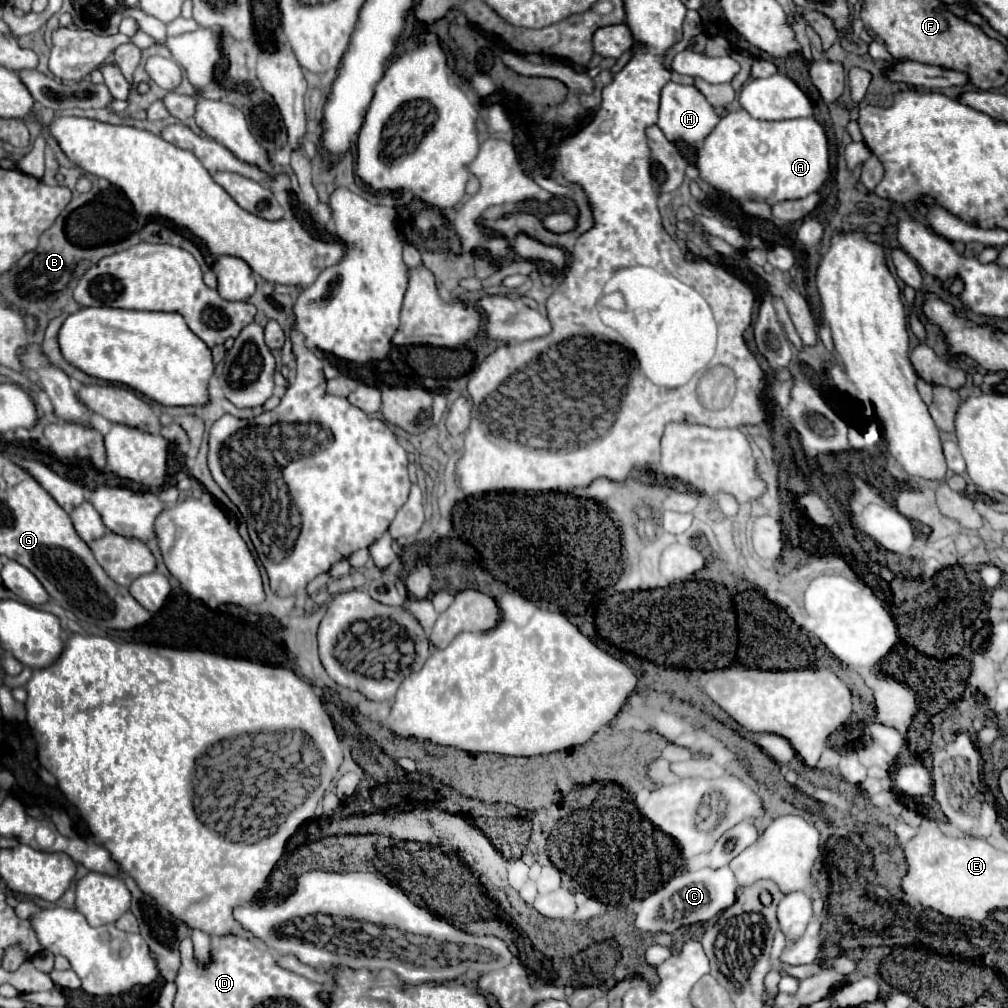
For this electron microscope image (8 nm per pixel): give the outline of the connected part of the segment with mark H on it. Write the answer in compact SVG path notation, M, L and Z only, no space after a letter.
M669 81L661 91L661 109L659 109L659 129L665 133L669 141L685 141L697 143L703 141L713 127L719 123L719 115L713 105L705 99L705 95L695 85L679 85Z

